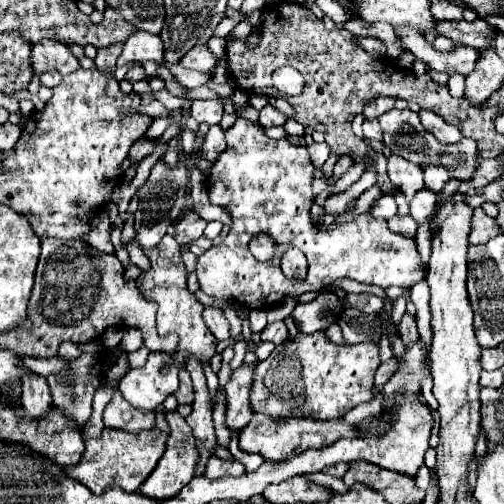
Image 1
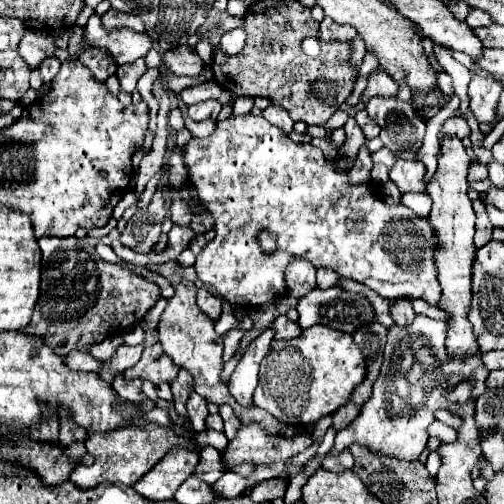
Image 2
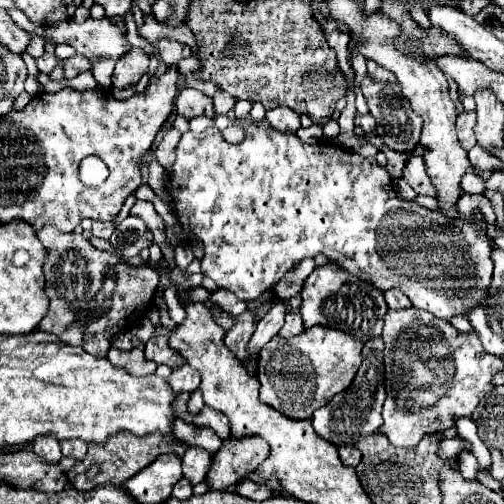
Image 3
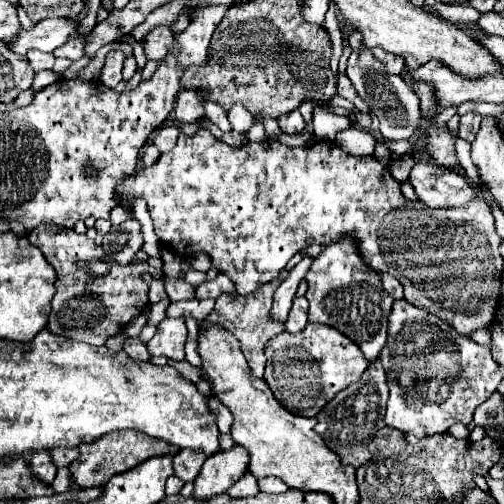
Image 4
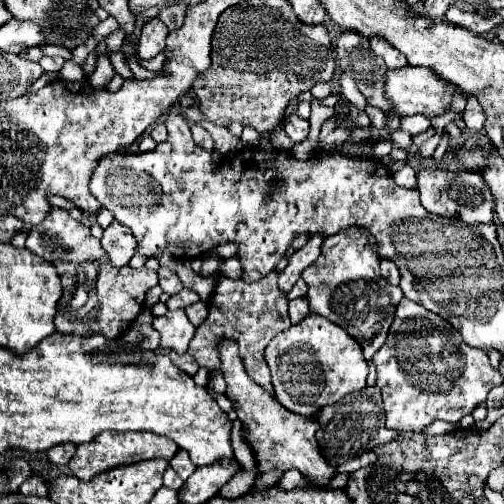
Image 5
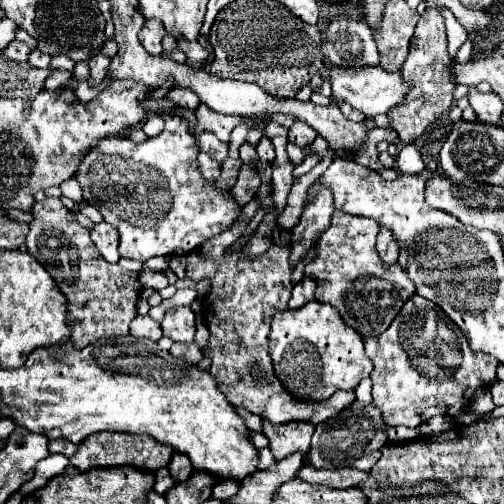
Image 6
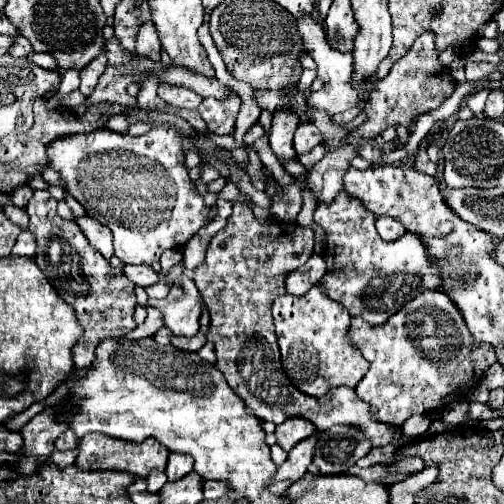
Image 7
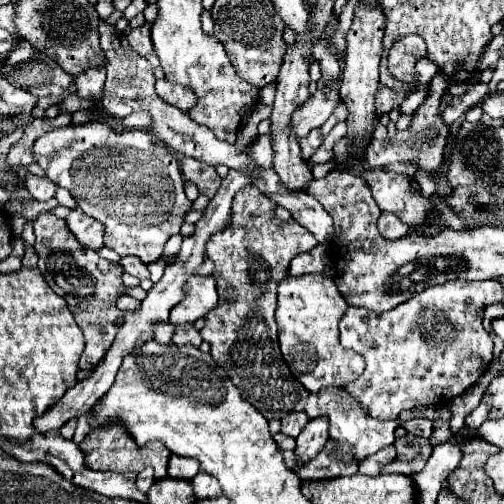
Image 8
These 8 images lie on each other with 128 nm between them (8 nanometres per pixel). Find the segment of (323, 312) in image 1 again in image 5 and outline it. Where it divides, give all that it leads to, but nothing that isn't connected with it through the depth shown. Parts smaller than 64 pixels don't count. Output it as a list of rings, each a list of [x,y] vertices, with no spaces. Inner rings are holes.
[[[350,226],[334,236],[328,236],[322,242],[322,254],[302,272],[302,278],[308,284],[306,296],[310,302],[310,312],[332,320],[362,346],[364,358],[368,360],[368,386],[374,386],[376,366],[372,364],[372,356],[386,342],[396,304],[402,300],[402,290],[384,280],[378,284],[378,254],[370,232]]]

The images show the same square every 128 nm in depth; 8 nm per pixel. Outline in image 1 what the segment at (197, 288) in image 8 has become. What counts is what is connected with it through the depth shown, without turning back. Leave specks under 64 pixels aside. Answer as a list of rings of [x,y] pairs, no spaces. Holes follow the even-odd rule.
[[[150,354],[142,368],[130,370],[120,380],[120,394],[134,408],[142,412],[156,412],[156,408],[176,392],[180,368],[168,354]]]

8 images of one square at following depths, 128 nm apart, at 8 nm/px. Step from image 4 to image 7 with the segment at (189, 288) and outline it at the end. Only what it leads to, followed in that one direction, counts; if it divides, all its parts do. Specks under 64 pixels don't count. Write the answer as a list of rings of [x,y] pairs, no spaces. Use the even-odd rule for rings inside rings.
[[[124,266],[124,274],[142,288],[158,282],[158,274],[150,266]]]

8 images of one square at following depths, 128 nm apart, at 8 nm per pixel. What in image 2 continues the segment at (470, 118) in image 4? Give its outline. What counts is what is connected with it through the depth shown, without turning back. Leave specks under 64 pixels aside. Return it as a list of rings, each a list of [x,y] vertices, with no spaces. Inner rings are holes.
[[[452,116],[452,118],[448,118],[448,122],[446,122],[446,136],[452,136],[452,138],[466,138],[470,134],[470,128],[468,128],[468,124],[466,124],[466,120],[464,118],[460,118],[460,116]]]

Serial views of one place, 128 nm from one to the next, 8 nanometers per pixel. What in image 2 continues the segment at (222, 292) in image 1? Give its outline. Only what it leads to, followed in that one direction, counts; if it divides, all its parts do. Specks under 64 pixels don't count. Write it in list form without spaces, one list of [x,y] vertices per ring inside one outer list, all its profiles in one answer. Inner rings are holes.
[[[244,114],[240,118],[236,116],[230,116],[228,120],[224,122],[218,122],[216,124],[216,130],[212,136],[208,138],[202,138],[202,140],[196,140],[192,138],[184,150],[184,164],[188,166],[190,170],[190,178],[192,178],[192,184],[196,188],[196,192],[200,194],[200,198],[204,200],[204,206],[206,210],[216,218],[216,236],[214,240],[202,250],[202,254],[196,256],[196,274],[198,274],[198,280],[206,286],[214,286],[218,290],[218,294],[228,300],[230,304],[242,304],[242,306],[262,306],[266,302],[270,302],[272,298],[276,296],[282,296],[288,286],[284,282],[284,268],[288,266],[288,262],[292,258],[306,258],[312,262],[314,268],[330,268],[332,272],[336,272],[340,278],[352,278],[360,284],[366,284],[368,288],[372,288],[374,292],[378,292],[382,298],[404,298],[404,296],[412,296],[412,298],[420,298],[428,304],[438,304],[440,300],[440,284],[436,282],[436,266],[434,266],[434,234],[432,234],[432,226],[430,222],[424,218],[416,218],[412,214],[410,208],[406,208],[404,204],[398,204],[398,206],[390,206],[388,202],[384,202],[378,194],[376,194],[376,188],[372,184],[360,184],[360,186],[350,186],[348,184],[348,174],[340,174],[334,170],[332,164],[326,164],[324,160],[324,154],[320,148],[312,146],[312,144],[296,144],[292,142],[280,128],[268,124],[264,120],[264,116],[252,116],[252,114]],[[262,230],[268,230],[272,234],[276,234],[278,238],[278,250],[270,256],[262,254],[258,250],[258,234]]]

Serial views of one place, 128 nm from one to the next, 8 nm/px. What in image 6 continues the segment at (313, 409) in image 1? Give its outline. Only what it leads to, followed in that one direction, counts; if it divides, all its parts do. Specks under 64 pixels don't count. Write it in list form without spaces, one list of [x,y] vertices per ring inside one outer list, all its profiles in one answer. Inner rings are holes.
[[[316,300],[298,310],[276,312],[268,338],[274,372],[296,400],[322,402],[336,390],[356,390],[362,378],[370,376],[372,362],[364,354],[364,340],[344,324],[336,308]]]

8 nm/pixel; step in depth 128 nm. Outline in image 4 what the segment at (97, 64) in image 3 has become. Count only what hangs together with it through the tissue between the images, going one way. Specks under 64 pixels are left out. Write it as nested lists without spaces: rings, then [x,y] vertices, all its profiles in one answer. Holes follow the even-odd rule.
[[[46,18],[30,30],[22,30],[20,36],[10,44],[16,54],[26,54],[32,48],[42,52],[54,52],[58,46],[66,44],[72,36],[78,34],[78,22],[64,18]]]

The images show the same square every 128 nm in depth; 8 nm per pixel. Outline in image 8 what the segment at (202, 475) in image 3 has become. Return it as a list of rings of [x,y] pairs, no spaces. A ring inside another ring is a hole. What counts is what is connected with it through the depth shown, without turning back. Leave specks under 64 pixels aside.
[[[170,456],[168,462],[168,476],[170,478],[184,478],[184,480],[192,480],[200,470],[200,464],[194,458],[184,458],[184,456]]]

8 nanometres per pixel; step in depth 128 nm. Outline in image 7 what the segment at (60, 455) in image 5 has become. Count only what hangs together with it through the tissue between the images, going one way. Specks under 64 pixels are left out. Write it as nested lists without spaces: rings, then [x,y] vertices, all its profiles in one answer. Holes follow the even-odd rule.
[[[66,430],[62,438],[56,440],[56,450],[74,450],[76,448],[76,436],[72,430]]]

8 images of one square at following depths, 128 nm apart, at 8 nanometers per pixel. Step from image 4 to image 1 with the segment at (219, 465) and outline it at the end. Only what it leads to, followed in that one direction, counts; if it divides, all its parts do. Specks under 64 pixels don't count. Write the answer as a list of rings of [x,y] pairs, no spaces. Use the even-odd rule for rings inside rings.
[[[252,414],[250,424],[240,432],[240,450],[256,452],[264,456],[264,460],[280,462],[292,456],[298,456],[310,448],[324,448],[334,444],[340,438],[356,438],[360,436],[360,426],[350,426],[344,420],[304,420],[298,416],[268,416],[268,414]]]

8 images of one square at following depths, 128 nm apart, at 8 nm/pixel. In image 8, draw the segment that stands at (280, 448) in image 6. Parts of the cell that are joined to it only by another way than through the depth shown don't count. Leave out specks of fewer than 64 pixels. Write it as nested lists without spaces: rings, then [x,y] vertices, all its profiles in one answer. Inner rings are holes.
[[[294,412],[282,418],[282,434],[296,438],[300,434],[300,430],[310,422],[310,418],[304,412]]]

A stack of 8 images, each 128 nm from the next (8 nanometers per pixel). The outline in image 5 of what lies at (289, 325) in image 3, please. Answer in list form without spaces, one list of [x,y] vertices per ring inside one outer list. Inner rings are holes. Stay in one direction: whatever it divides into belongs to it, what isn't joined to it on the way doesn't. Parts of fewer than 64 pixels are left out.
[[[308,298],[290,300],[290,320],[292,320],[292,324],[298,324],[306,316],[308,316]]]

